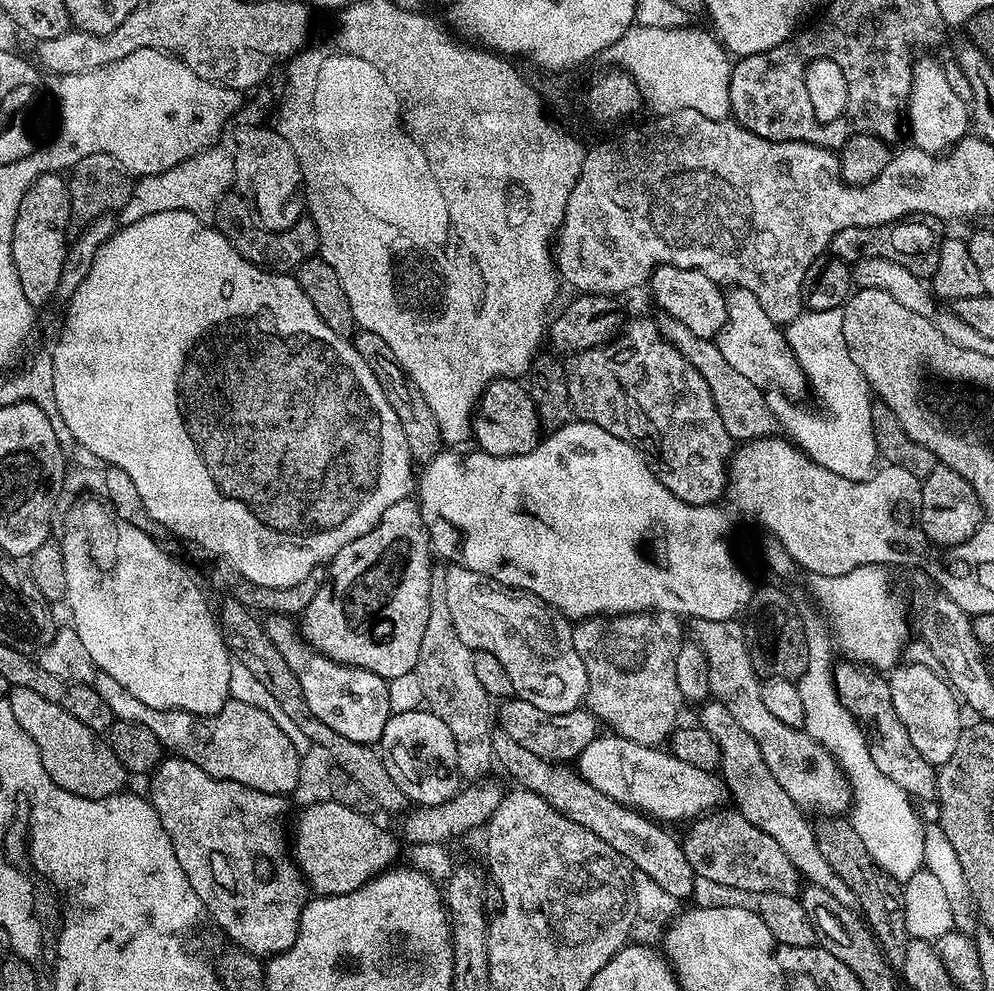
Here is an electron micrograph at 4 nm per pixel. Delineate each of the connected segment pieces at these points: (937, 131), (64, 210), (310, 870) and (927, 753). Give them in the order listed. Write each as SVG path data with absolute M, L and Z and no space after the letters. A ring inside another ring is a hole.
M917 59L912 66L912 89L906 105L906 124L912 127L911 143L923 152L944 154L970 132L970 108L946 82L946 68L936 60Z
M55 172L42 174L32 183L30 190L22 198L18 206L18 218L14 222L12 231L12 253L14 254L14 266L18 274L18 282L22 282L22 294L26 294L26 302L30 302L33 308L40 310L49 299L55 297L58 290L58 282L62 278L62 266L68 258L70 236L68 240L68 224L73 223L72 207L70 206L70 194L68 193L68 181L63 175Z
M330 798L301 810L296 820L296 837L291 837L290 848L300 875L317 897L350 894L397 863L396 855L401 848L397 837L379 828L374 821L372 816L364 816Z
M903 664L891 669L887 677L890 698L894 698L894 710L898 710L898 718L902 718L902 726L906 726L910 742L914 742L914 750L918 750L918 754L933 766L942 765L950 758L950 754L954 754L954 746L958 746L962 731L961 701L953 692L952 685L935 667Z

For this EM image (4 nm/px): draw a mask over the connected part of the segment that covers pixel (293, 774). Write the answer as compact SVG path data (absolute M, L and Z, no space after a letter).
M97 671L94 687L102 698L106 698L106 706L110 706L113 717L117 720L125 720L130 723L137 723L139 726L146 726L158 738L158 742L164 750L169 753L181 756L183 760L194 762L206 774L210 774L219 780L229 780L230 782L242 782L242 786L262 790L271 796L289 794L300 784L300 760L301 753L282 734L278 722L272 717L266 708L258 706L246 706L246 702L229 699L228 703L222 706L222 710L217 716L195 716L189 712L183 712L177 708L170 710L158 710L154 706L146 706L146 702L138 702L130 690L118 686L110 674Z

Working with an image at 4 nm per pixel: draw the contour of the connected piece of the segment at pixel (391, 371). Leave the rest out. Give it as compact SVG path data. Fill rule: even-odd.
M357 331L354 343L358 354L370 366L370 370L378 378L390 406L394 406L394 414L398 414L398 422L402 426L402 434L406 434L406 446L410 446L413 461L427 462L433 460L441 451L442 441L438 430L438 418L434 418L434 410L426 406L426 398L422 398L422 390L414 386L414 382L400 368L400 363L394 358L394 350L378 338L373 332Z

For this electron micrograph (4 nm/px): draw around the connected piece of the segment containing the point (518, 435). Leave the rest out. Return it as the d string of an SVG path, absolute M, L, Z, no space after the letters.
M516 378L496 380L488 385L474 409L474 440L479 451L491 456L521 456L530 454L540 445L542 429L531 391Z

